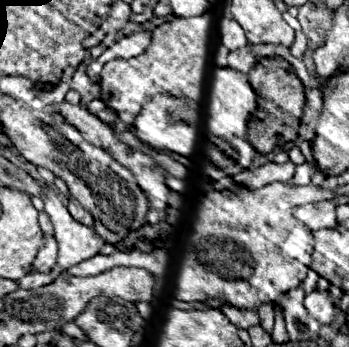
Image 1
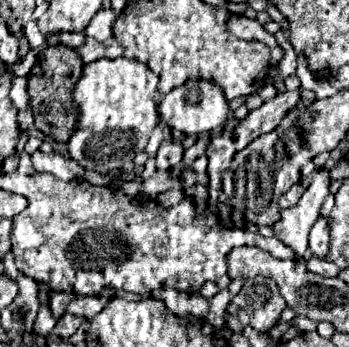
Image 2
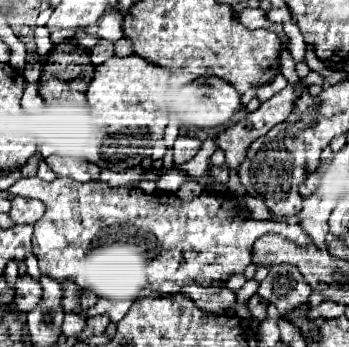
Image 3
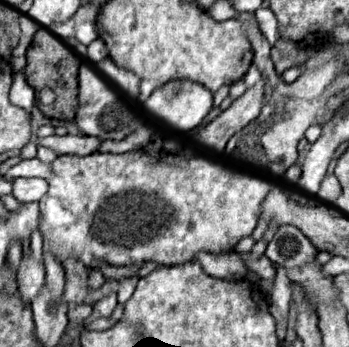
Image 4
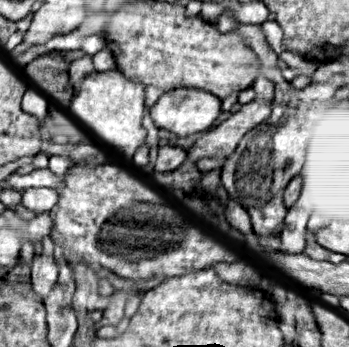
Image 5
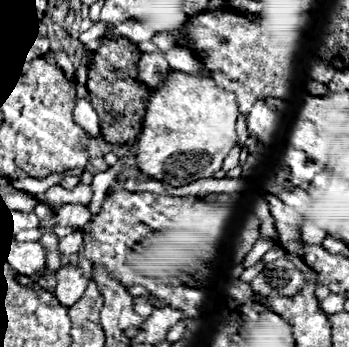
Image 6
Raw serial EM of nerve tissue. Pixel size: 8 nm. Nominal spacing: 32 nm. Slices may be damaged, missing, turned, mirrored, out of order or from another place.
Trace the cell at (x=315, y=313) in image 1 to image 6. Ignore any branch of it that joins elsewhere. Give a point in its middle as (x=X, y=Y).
(x=72, y=283)

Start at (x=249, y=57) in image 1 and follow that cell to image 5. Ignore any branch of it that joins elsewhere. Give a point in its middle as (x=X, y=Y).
(x=81, y=68)

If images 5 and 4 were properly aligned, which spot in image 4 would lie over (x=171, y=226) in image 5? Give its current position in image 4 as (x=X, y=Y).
(x=162, y=212)

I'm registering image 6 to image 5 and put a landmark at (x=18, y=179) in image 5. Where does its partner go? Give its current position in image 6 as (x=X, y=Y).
(x=59, y=193)

